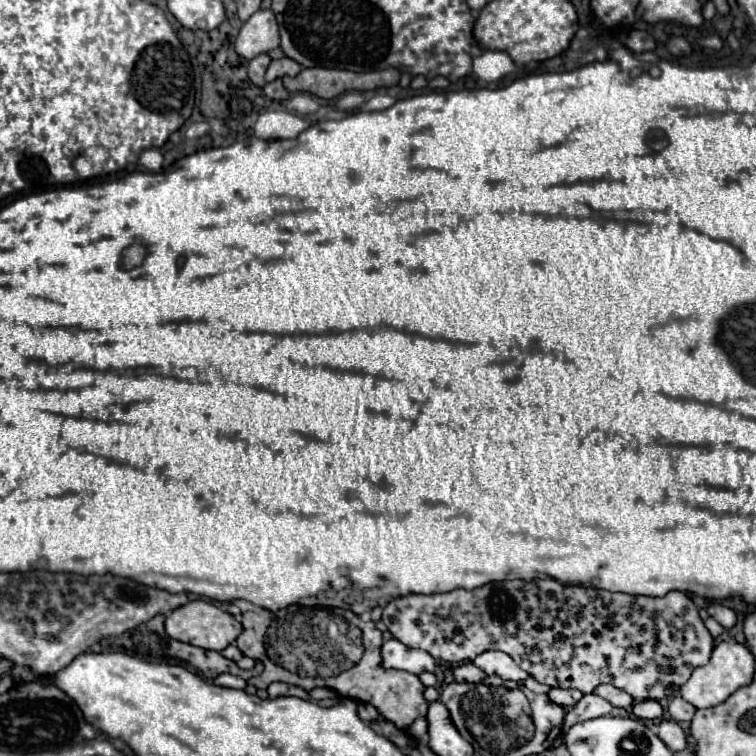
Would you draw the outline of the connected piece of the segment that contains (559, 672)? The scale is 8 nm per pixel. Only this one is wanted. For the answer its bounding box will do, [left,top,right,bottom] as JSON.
[383,580,713,702]

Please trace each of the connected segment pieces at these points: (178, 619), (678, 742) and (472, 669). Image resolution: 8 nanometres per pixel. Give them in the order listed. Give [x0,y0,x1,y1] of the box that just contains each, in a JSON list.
[[165,600,243,652],[659,720,685,750],[453,662,487,682]]

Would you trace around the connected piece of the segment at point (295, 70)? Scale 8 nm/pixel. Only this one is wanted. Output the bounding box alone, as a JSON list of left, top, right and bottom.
[265,58,301,82]

